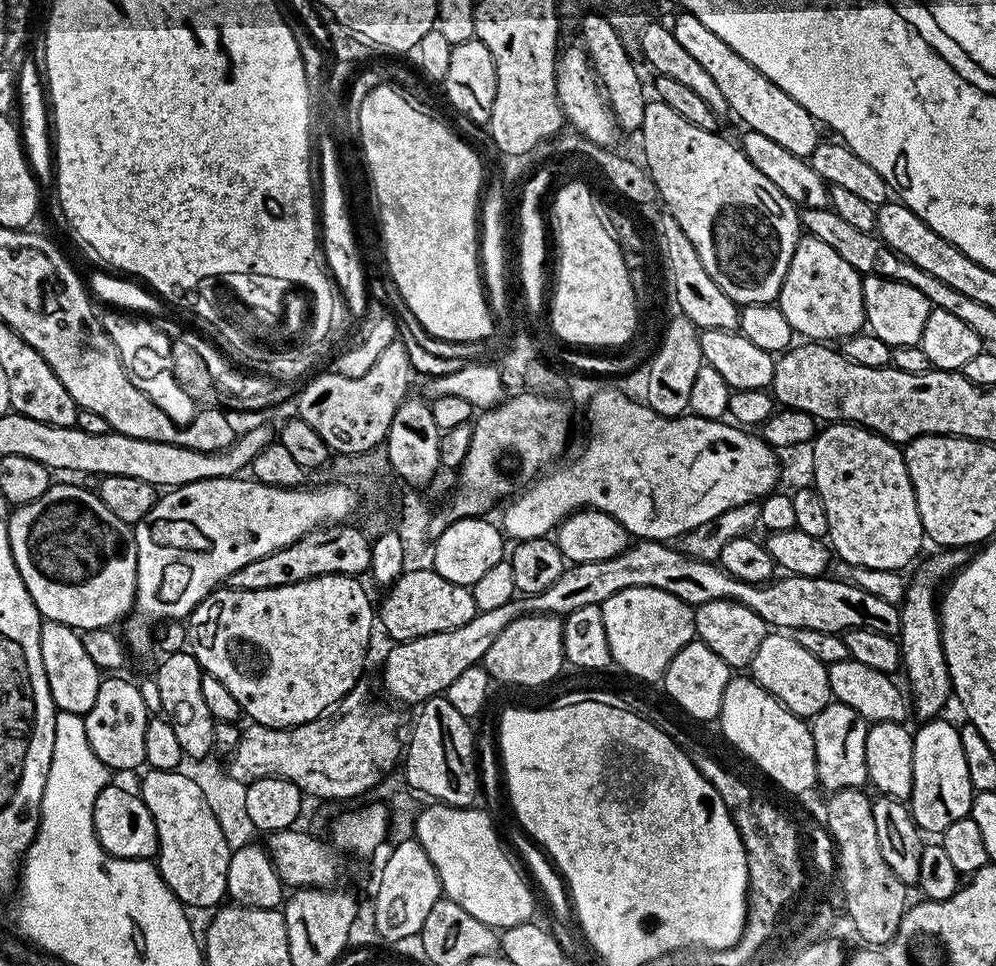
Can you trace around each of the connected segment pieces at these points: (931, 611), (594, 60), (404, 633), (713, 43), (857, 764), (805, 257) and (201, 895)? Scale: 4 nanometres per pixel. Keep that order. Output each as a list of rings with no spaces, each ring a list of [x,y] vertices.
[[[962,548],[936,550],[936,553],[913,574],[904,590],[904,603],[900,609],[900,659],[911,683],[910,706],[919,721],[935,719],[948,700],[952,698],[952,679],[946,666],[946,654],[940,633],[940,613],[938,593],[942,585],[951,580],[970,559],[969,553]]]
[[[585,15],[580,24],[580,40],[585,52],[588,54],[588,60],[592,63],[592,69],[596,71],[596,79],[600,81],[601,89],[608,97],[608,104],[612,107],[612,115],[616,117],[616,123],[621,129],[624,128],[632,134],[639,133],[644,117],[644,106],[646,95],[644,96],[644,84],[640,81],[640,72],[636,69],[633,53],[622,46],[622,38],[606,22],[606,18]]]
[[[432,569],[403,571],[383,594],[385,594],[384,601],[381,604],[379,601],[378,604],[378,624],[388,631],[389,641],[392,642],[413,640],[426,634],[438,634],[458,626],[466,626],[466,622],[470,622],[470,618],[474,618],[477,614],[471,587],[463,588],[446,582],[442,574],[433,572]]]
[[[681,11],[679,15],[680,17],[670,24],[674,38],[678,38],[679,44],[706,69],[710,78],[714,78],[718,90],[722,90],[722,98],[726,98],[731,115],[736,115],[745,124],[745,129],[766,134],[766,138],[778,142],[778,146],[790,150],[790,154],[811,157],[812,151],[819,146],[822,139],[817,120],[802,106],[798,106],[798,102],[794,102],[794,98],[786,94],[786,90],[770,82],[766,74],[746,62],[742,54],[726,46],[726,42],[722,42],[722,38],[718,38],[714,30],[702,26],[702,22],[694,18],[694,14]]]
[[[830,702],[817,716],[811,717],[810,727],[819,787],[824,787],[828,794],[847,788],[864,788],[868,784],[866,734],[869,721],[864,720],[858,710],[850,710],[850,706]]]
[[[804,234],[796,243],[794,258],[790,258],[790,266],[782,282],[778,307],[782,314],[786,314],[786,322],[790,322],[797,337],[807,338],[812,342],[843,342],[865,327],[864,281],[860,272],[854,270],[850,262],[845,262],[832,247],[826,246],[826,242],[818,242],[818,238]]]
[[[153,768],[145,773],[138,795],[146,802],[146,810],[154,814],[154,826],[158,826],[160,877],[181,904],[215,909],[228,890],[226,870],[232,857],[222,826],[210,810],[201,787],[184,770],[171,772]]]

